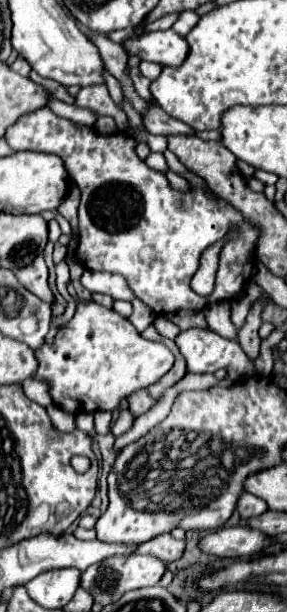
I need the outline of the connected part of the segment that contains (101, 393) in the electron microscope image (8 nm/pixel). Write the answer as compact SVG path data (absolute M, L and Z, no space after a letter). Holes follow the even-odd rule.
M96 303L78 305L66 329L56 335L54 345L42 345L34 353L40 363L36 377L48 379L54 403L68 413L112 411L132 391L160 381L174 363L174 355L166 345L146 341L126 317ZM112 375L118 375L114 383Z

